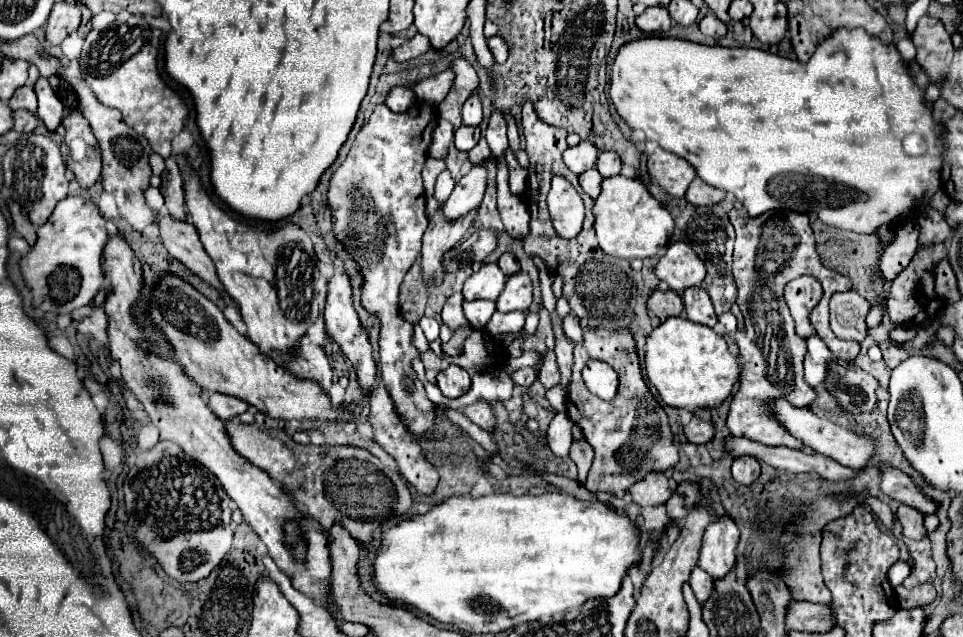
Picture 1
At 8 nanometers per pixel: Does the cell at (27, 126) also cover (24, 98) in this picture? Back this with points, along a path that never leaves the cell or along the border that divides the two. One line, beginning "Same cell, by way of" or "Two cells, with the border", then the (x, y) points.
Two cells, with the border (13, 111), (27, 110), (32, 114), (36, 114)

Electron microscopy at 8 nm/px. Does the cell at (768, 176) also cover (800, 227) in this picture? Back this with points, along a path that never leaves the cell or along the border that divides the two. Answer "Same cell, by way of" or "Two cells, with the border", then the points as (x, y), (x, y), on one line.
Two cells, with the border (743, 207), (747, 210), (747, 213), (751, 217), (760, 216), (760, 214), (772, 210), (793, 210), (796, 212), (809, 213)

